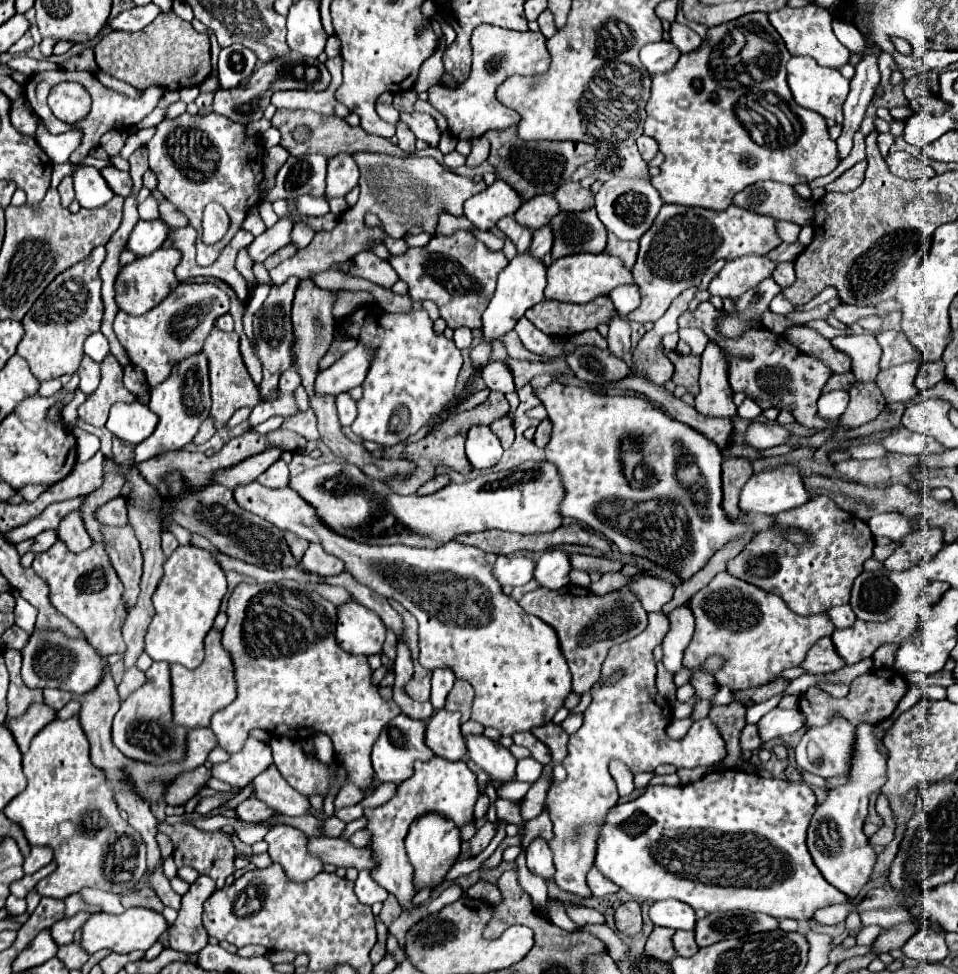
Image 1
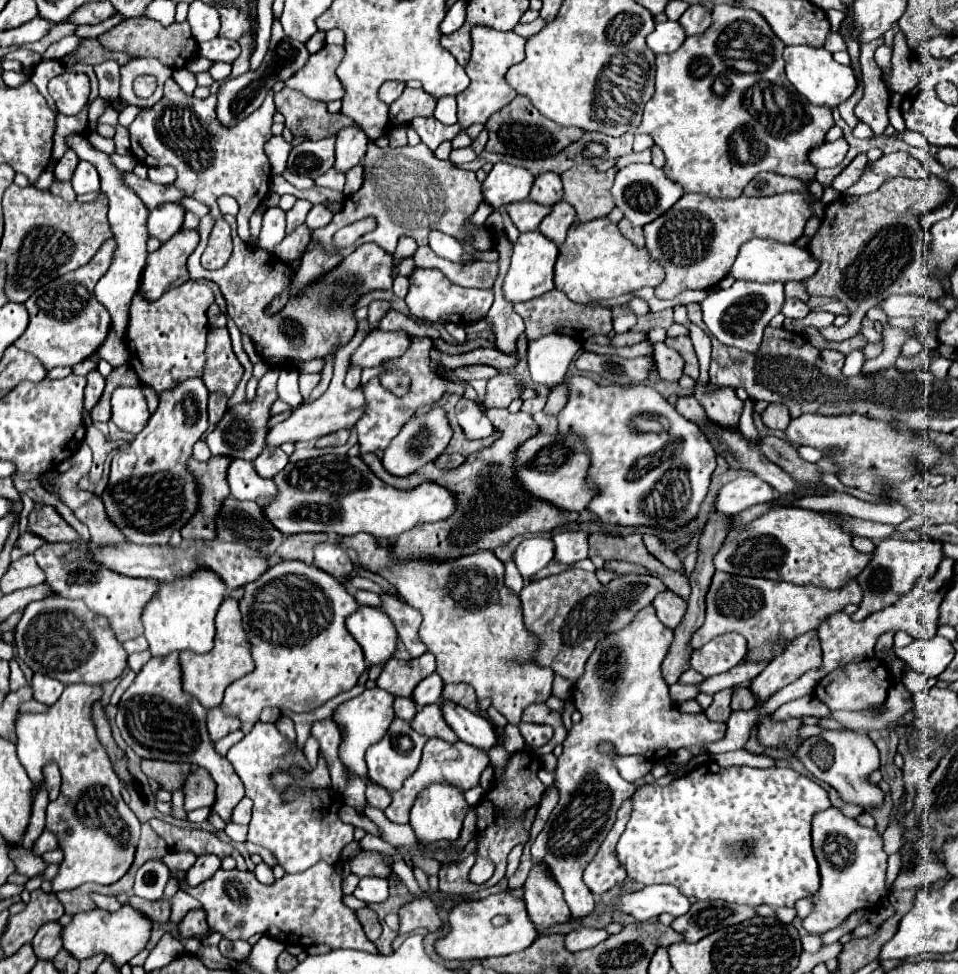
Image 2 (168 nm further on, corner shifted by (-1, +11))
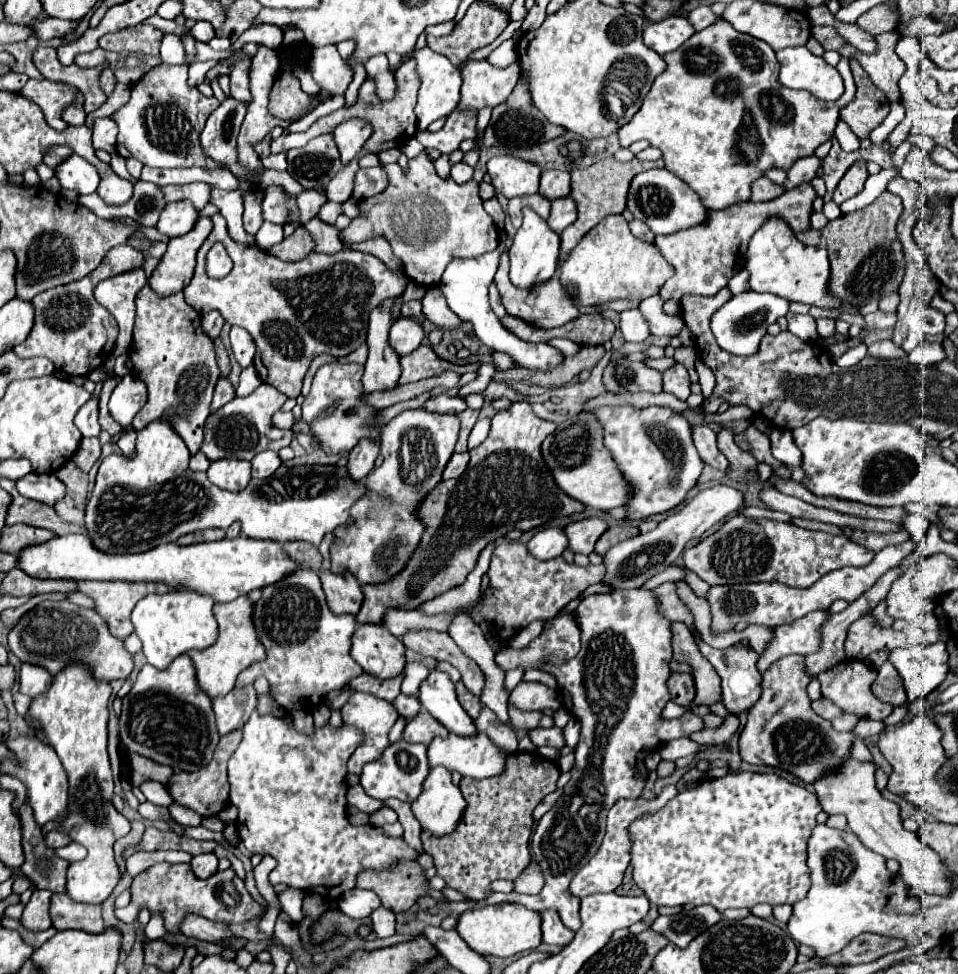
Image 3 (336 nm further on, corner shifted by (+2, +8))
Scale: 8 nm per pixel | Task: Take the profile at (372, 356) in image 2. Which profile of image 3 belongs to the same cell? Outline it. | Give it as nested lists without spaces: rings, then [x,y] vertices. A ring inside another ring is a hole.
[[[398,318],[390,328],[390,346],[398,356],[406,356],[414,352],[424,338],[420,322],[412,318]]]

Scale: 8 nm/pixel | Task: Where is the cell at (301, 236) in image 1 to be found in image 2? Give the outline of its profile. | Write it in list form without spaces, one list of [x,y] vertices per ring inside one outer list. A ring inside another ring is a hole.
[[[313,205],[313,209],[309,211],[305,223],[313,231],[313,229],[319,229],[319,227],[325,227],[327,223],[331,223],[331,219],[333,219],[331,207],[327,207],[327,205]]]

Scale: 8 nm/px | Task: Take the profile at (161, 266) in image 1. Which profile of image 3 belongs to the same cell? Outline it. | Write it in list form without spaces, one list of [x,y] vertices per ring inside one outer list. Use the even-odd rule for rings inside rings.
[[[200,216],[196,226],[178,238],[172,238],[168,242],[168,250],[162,256],[160,264],[148,278],[148,286],[158,296],[170,296],[174,292],[180,292],[184,286],[188,286],[192,278],[192,270],[196,266],[196,252],[202,246],[202,242],[208,238],[212,230],[212,222],[206,216]]]

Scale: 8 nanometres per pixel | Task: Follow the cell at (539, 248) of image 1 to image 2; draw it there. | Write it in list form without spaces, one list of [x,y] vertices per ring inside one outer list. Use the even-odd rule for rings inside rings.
[[[559,201],[553,205],[553,211],[541,221],[539,231],[547,235],[555,245],[561,245],[569,227],[575,223],[575,215],[577,211],[567,201]]]

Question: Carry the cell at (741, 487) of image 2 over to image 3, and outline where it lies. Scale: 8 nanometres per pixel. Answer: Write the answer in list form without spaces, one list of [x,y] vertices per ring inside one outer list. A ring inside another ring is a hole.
[[[716,484],[708,490],[698,492],[678,512],[674,512],[664,522],[660,522],[652,532],[638,534],[630,540],[624,540],[624,542],[612,546],[612,550],[608,550],[608,554],[604,556],[604,564],[606,564],[604,582],[612,584],[614,590],[640,588],[648,578],[662,572],[666,566],[674,564],[676,558],[682,554],[686,542],[690,542],[692,538],[702,536],[710,528],[720,526],[724,522],[724,518],[738,512],[740,508],[744,508],[744,494],[734,486]]]

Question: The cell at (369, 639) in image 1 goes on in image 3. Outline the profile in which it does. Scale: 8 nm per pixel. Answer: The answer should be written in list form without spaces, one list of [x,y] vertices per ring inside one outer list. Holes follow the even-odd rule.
[[[360,624],[352,636],[350,656],[364,672],[376,678],[392,678],[404,672],[404,644],[382,624]]]

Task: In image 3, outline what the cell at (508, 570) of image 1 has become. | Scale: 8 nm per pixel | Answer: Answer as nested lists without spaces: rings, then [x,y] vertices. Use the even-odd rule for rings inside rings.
[[[546,528],[540,530],[530,542],[528,542],[528,552],[536,560],[552,560],[558,558],[568,546],[568,540],[564,538],[562,528]]]

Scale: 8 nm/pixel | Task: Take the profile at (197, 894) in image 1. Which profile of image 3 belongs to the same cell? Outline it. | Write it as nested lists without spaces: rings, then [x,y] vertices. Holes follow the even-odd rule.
[[[200,854],[192,858],[190,866],[196,878],[208,878],[218,870],[218,858],[216,854]]]

